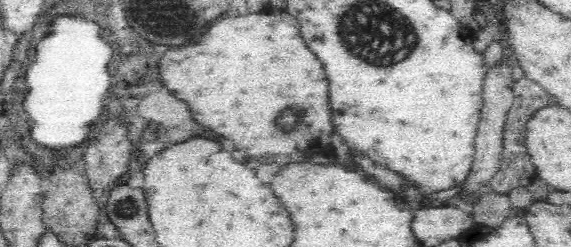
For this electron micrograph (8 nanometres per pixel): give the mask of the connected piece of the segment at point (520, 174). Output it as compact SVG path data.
M526 77L515 81L512 90L514 102L508 111L504 132L502 133L502 158L499 162L499 169L489 181L490 186L500 194L508 194L515 187L526 187L533 178L537 177L535 164L531 161L531 156L526 146L526 125L530 117L533 117L535 111L543 109L549 103L549 94L539 84Z

